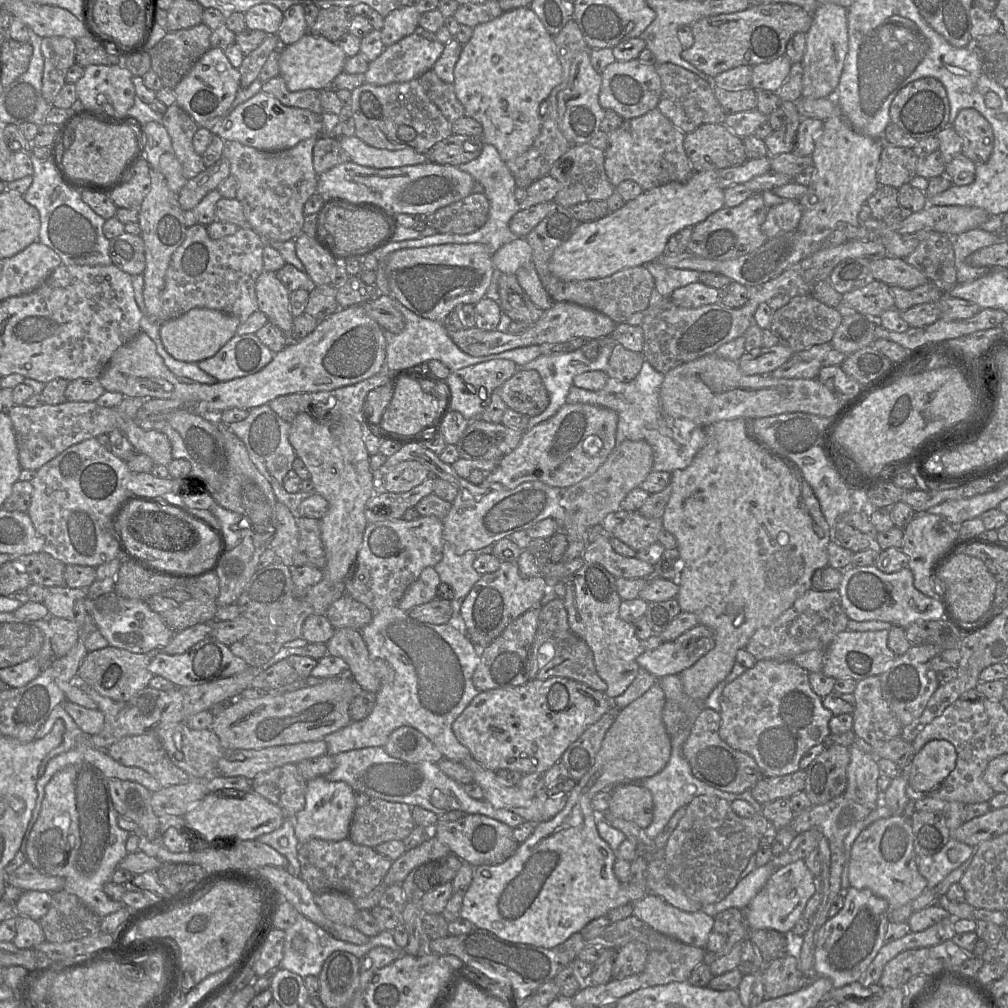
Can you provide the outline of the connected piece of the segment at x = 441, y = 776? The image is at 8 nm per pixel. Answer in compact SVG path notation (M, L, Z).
M366 747L349 750L333 756L335 768L325 776L330 781L347 783L354 793L363 793L370 798L389 802L406 803L410 807L419 806L437 815L457 810L465 814L482 814L496 819L511 828L515 828L526 820L520 815L504 809L496 808L487 800L470 797L463 785L444 774L438 764L421 761L410 763L390 756L384 747Z

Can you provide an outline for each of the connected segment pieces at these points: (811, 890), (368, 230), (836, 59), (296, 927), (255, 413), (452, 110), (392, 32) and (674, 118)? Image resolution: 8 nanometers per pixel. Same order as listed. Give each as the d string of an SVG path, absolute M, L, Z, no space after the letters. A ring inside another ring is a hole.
M804 860L776 869L744 910L749 930L773 929L787 934L802 917L808 900L816 892L816 879Z
M334 204L328 207L324 228L332 236L337 251L357 252L384 241L391 234L392 224L380 214Z
M832 3L821 5L812 14L812 24L806 33L806 47L801 61L802 97L810 99L832 97L838 87L847 52L847 9Z
M299 913L296 922L290 928L285 930L283 959L280 962L279 969L286 969L298 974L302 978L307 976L318 976L325 960L333 952L345 951L353 954L358 958L362 958L371 949L377 946L385 946L394 951L401 952L401 955L403 954L403 949L395 943L394 938L389 930L382 930L378 935L369 937L369 940L366 943L362 945L356 945L334 938L331 934L327 933L325 930ZM296 936L302 936L302 938L305 940L304 950L296 951L293 949L292 940Z
M265 404L252 408L244 420L230 423L228 428L244 443L249 458L270 483L277 502L287 506L294 515L298 515L300 503L315 492L288 493L284 489L284 477L292 469L293 461L297 457L288 438L290 425L290 422L283 420Z
M432 70L423 73L418 79L428 97L450 123L465 115L464 107L455 94L453 84L445 83Z
M414 5L390 12L384 17L383 27L380 31L384 46L388 47L412 34L419 26L420 16L421 14Z
M672 63L658 64L656 71L662 87L657 108L678 129L684 133L690 133L702 124L724 124L726 114L708 81Z

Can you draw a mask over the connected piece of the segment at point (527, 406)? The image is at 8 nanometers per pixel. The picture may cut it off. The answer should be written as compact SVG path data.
M518 368L513 376L498 388L498 393L508 408L529 417L542 413L550 401L536 370Z

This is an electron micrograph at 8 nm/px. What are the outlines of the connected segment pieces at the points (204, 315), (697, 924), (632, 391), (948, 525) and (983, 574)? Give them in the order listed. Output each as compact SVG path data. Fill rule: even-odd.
M193 308L185 314L173 318L161 325L160 338L167 353L174 359L198 363L212 357L234 335L241 321L230 314L207 308Z
M647 894L632 906L633 916L655 931L688 945L704 949L713 931L714 917L705 909L685 912L654 894Z
M644 361L639 374L630 382L620 382L608 378L606 385L598 391L575 387L569 390L566 404L590 404L614 410L618 415L616 444L626 440L646 441L653 450L653 471L672 473L688 467L695 455L707 442L704 428L688 419L666 417L661 409L659 389L664 374L655 370L648 361Z
M916 512L912 521L903 528L903 545L901 550L909 558L909 569L914 576L914 586L924 595L941 599L933 589L933 568L955 544L964 537L959 537L958 525L954 525L942 516L929 512Z
M959 553L940 571L940 577L948 590L948 600L955 615L972 623L981 621L997 605L996 582L985 563L977 557Z

